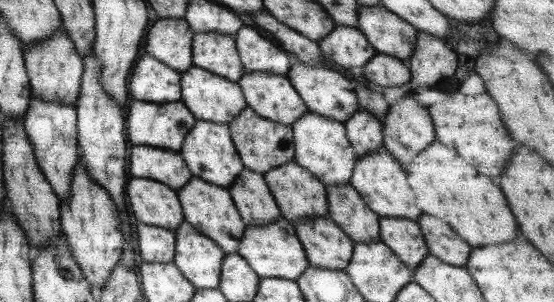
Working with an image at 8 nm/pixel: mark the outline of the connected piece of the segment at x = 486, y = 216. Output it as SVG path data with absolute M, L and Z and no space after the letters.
M436 139L414 157L405 172L422 213L444 219L470 247L508 243L518 235L518 225L500 189L490 179L476 175L472 165L466 165L452 149L446 149Z

